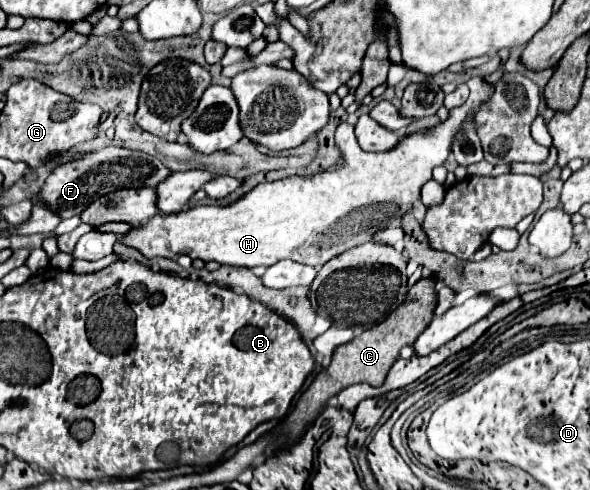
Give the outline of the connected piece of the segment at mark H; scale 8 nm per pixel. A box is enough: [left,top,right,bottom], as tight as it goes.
[122,77,492,267]

